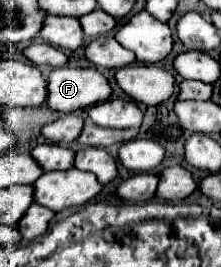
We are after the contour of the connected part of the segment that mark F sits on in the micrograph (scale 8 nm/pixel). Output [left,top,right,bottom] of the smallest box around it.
[48,68,110,112]

